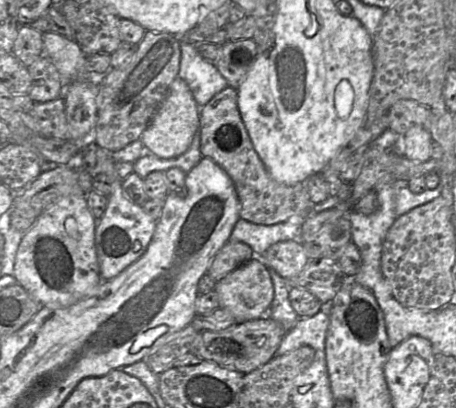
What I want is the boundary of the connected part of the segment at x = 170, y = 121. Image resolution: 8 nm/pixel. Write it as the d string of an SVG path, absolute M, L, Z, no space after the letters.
M178 76L172 81L165 97L141 135L145 152L160 159L171 159L185 153L199 129L199 106L186 82Z

